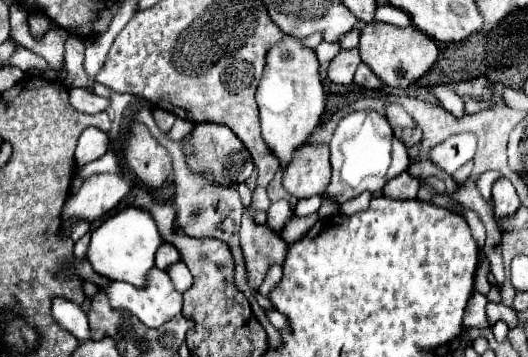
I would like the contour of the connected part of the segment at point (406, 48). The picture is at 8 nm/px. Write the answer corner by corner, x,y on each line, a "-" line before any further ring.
378,21
362,27
358,49
360,49
362,63
366,63
382,79
384,85
398,87
398,89
406,89
414,81
418,81
434,65
438,57
436,43
430,37
422,35
420,29
416,29
414,25
400,29
396,25
378,23

